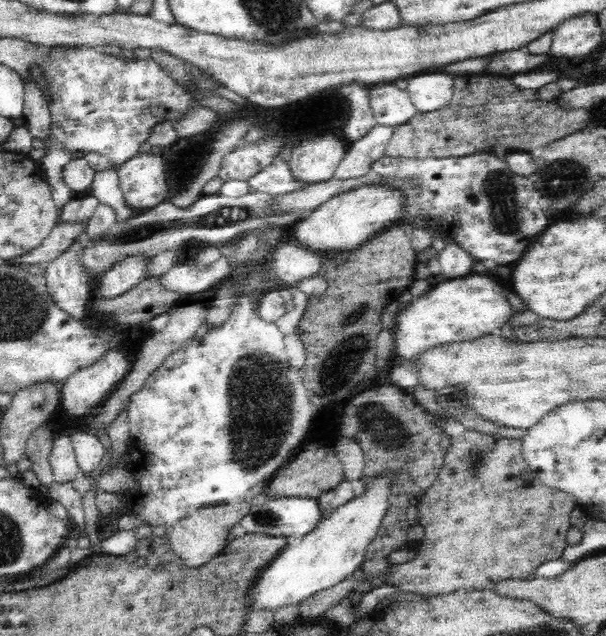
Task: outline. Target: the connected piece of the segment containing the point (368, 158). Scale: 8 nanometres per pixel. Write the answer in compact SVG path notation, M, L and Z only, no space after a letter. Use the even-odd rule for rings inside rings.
M377 124L359 142L347 144L345 155L333 173L334 177L350 180L369 173L371 162L385 155L385 147L391 135L392 127Z

